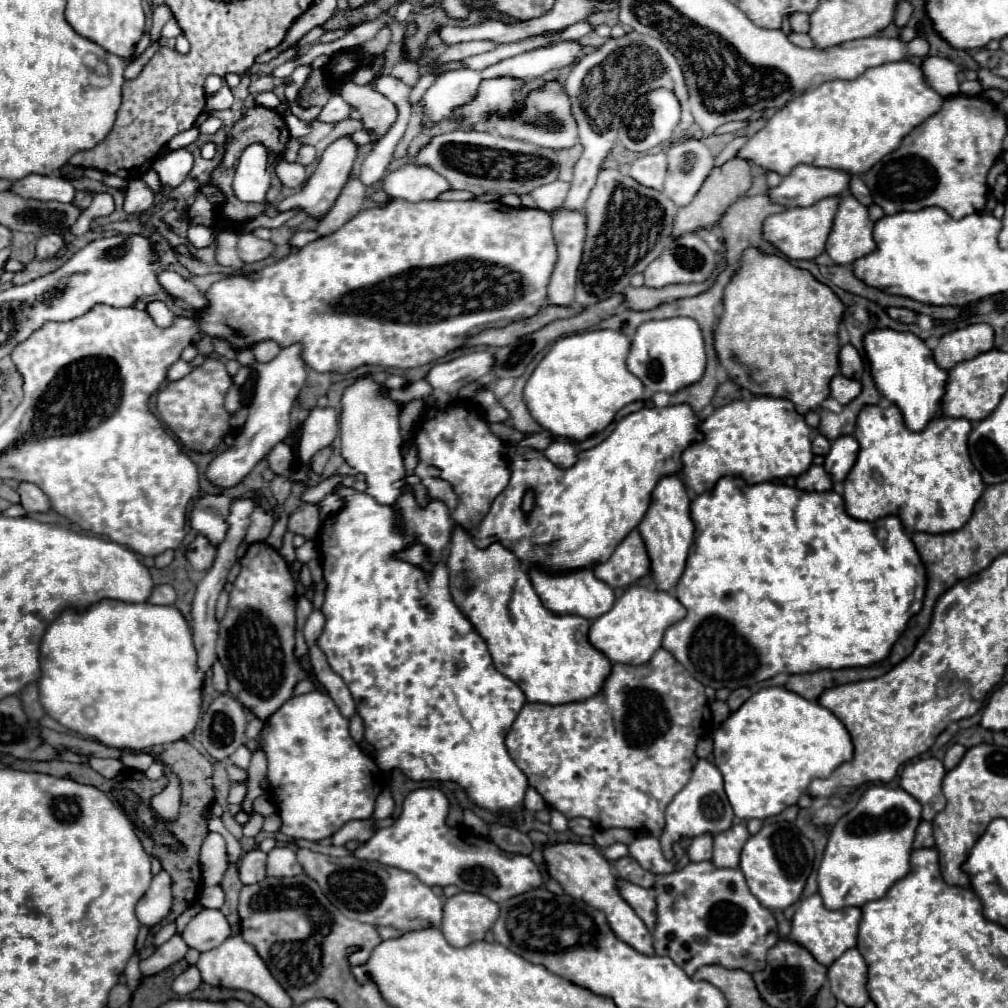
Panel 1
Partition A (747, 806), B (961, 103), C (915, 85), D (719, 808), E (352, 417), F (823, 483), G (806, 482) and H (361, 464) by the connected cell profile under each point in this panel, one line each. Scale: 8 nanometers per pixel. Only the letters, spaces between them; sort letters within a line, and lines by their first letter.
A
B
C
D
E H
F G

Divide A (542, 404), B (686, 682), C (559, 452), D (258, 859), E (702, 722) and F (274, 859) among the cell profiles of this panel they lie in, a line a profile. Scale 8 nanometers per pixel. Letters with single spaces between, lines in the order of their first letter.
A
B E
C
D
F

